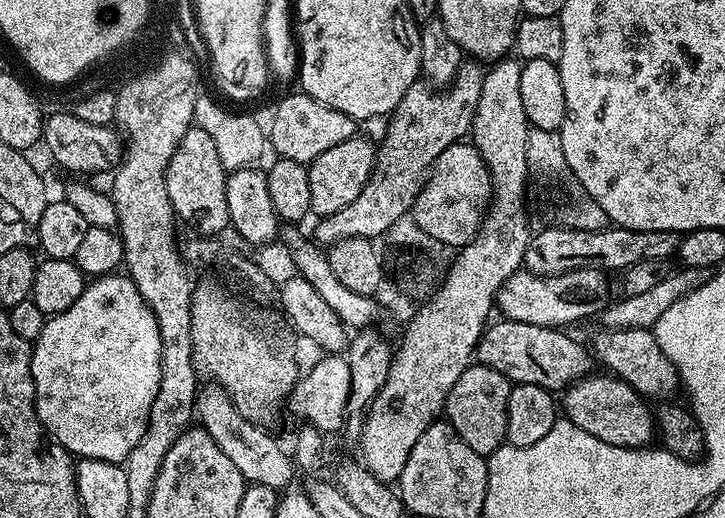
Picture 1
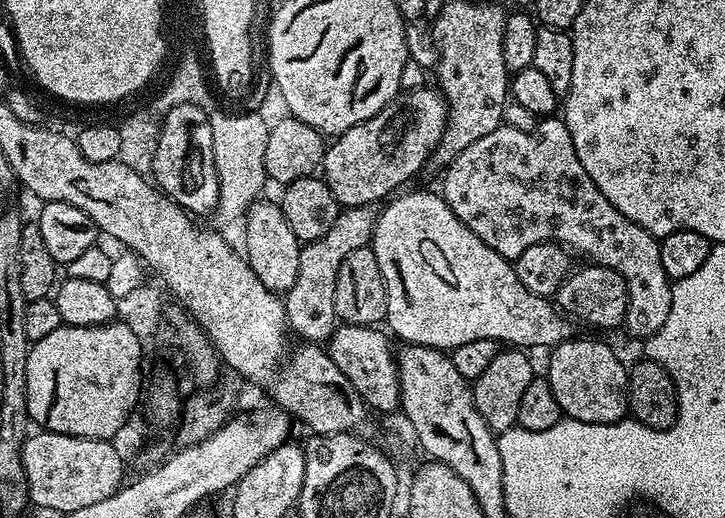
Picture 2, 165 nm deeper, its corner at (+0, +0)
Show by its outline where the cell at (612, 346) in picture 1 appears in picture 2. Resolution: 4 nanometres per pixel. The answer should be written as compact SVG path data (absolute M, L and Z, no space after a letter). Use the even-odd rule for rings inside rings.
M408 191L393 195L383 205L385 208L379 209L370 245L374 258L378 258L378 270L382 270L388 295L386 325L393 337L396 335L404 344L441 350L453 350L479 339L495 340L521 350L551 350L563 340L573 339L573 321L565 318L549 297L530 294L530 290L522 286L513 261L486 246L486 242L450 210L439 191Z

